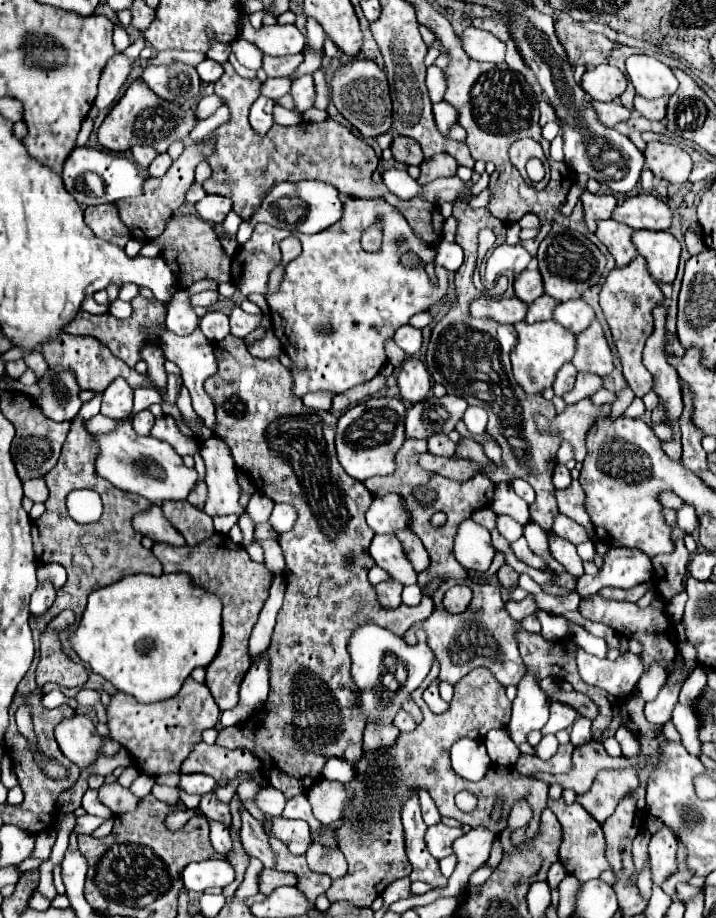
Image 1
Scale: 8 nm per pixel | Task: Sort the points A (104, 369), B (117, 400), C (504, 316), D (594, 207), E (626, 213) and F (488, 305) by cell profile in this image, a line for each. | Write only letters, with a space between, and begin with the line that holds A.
A
B
C F
D
E

